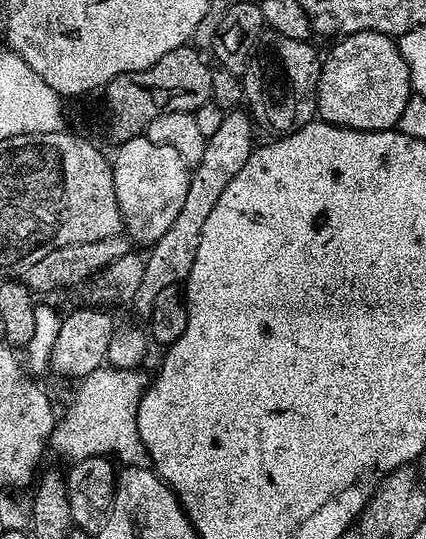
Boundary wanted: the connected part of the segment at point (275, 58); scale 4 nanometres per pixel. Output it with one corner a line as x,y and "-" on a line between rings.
272,33
257,47
242,76
245,100
250,104
250,114
257,124
268,131
276,131
277,136
291,135
292,132
307,128
316,115
316,90
320,80
321,56
316,56
312,43
302,40
291,40
282,34

